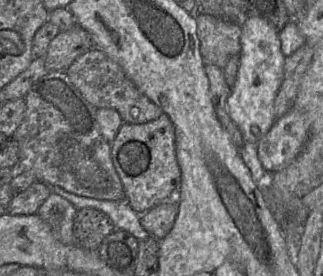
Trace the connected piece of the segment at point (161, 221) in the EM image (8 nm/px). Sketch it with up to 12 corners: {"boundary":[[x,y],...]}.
{"boundary":[[175,196],[141,214],[151,237],[161,240],[177,214]]}

